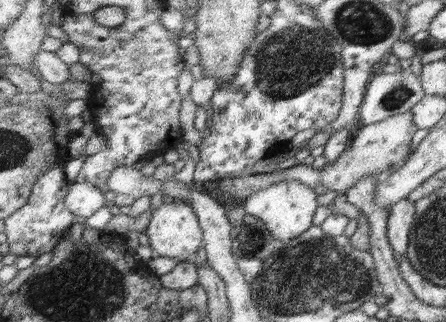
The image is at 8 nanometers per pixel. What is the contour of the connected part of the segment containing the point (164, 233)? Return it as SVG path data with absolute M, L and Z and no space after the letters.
M166 200L152 212L144 230L157 256L185 260L202 246L202 230L192 206Z

